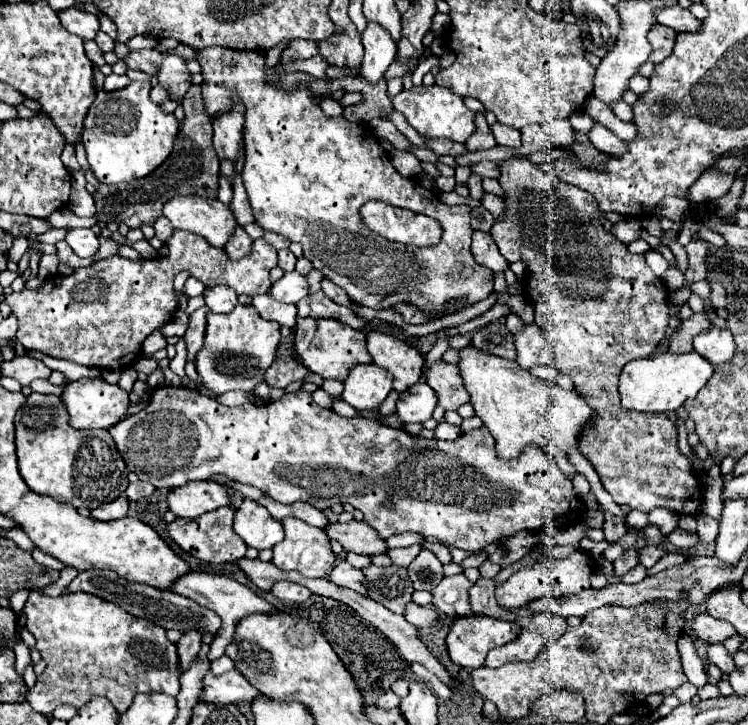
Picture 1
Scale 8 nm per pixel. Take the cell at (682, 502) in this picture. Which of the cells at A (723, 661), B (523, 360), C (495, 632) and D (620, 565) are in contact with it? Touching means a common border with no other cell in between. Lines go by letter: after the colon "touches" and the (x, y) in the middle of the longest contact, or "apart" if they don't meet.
A: apart
B: touches (548, 339)
C: apart
D: apart

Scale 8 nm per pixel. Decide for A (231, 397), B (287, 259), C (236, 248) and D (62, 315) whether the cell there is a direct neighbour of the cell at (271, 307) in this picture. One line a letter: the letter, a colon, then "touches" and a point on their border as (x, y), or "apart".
A: apart
B: apart
C: apart
D: touches (260, 293)

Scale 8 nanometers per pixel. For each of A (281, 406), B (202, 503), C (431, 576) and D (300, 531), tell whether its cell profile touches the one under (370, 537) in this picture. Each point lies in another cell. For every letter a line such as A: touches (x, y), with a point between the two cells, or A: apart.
A: touches (374, 529)
B: apart
C: apart
D: touches (326, 534)

